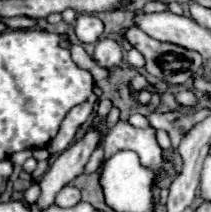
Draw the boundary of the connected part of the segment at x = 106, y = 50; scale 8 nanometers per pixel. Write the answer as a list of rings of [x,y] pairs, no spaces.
[[[100,38],[94,50],[94,60],[102,68],[114,68],[122,60],[122,46],[114,38]]]

